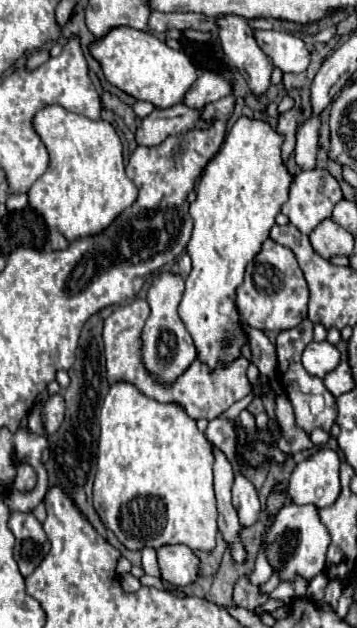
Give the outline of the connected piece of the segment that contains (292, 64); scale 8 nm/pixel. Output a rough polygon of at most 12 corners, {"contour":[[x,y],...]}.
{"contour":[[255,31],[263,53],[285,73],[311,63],[307,43],[285,31]]}

